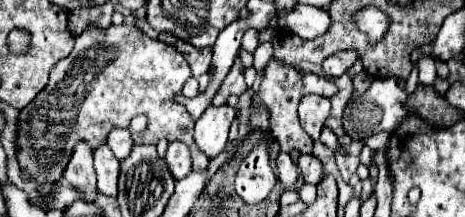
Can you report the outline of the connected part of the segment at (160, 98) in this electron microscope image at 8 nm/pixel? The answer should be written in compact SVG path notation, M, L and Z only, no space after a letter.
M127 20L123 25L111 25L107 29L99 29L95 25L87 25L81 35L75 37L75 47L71 55L57 61L49 73L47 87L29 103L29 107L21 109L19 115L19 163L25 177L35 177L39 183L57 181L63 175L65 163L77 143L77 139L85 139L91 147L107 141L111 127L127 127L129 121L143 113L149 117L149 125L141 133L133 133L135 143L151 143L157 145L161 137L169 141L183 141L191 149L193 169L203 171L207 167L207 155L197 147L193 139L193 117L187 113L183 105L175 105L173 95L181 91L183 83L191 77L191 67L185 55L159 39L147 37L138 29L133 20Z

